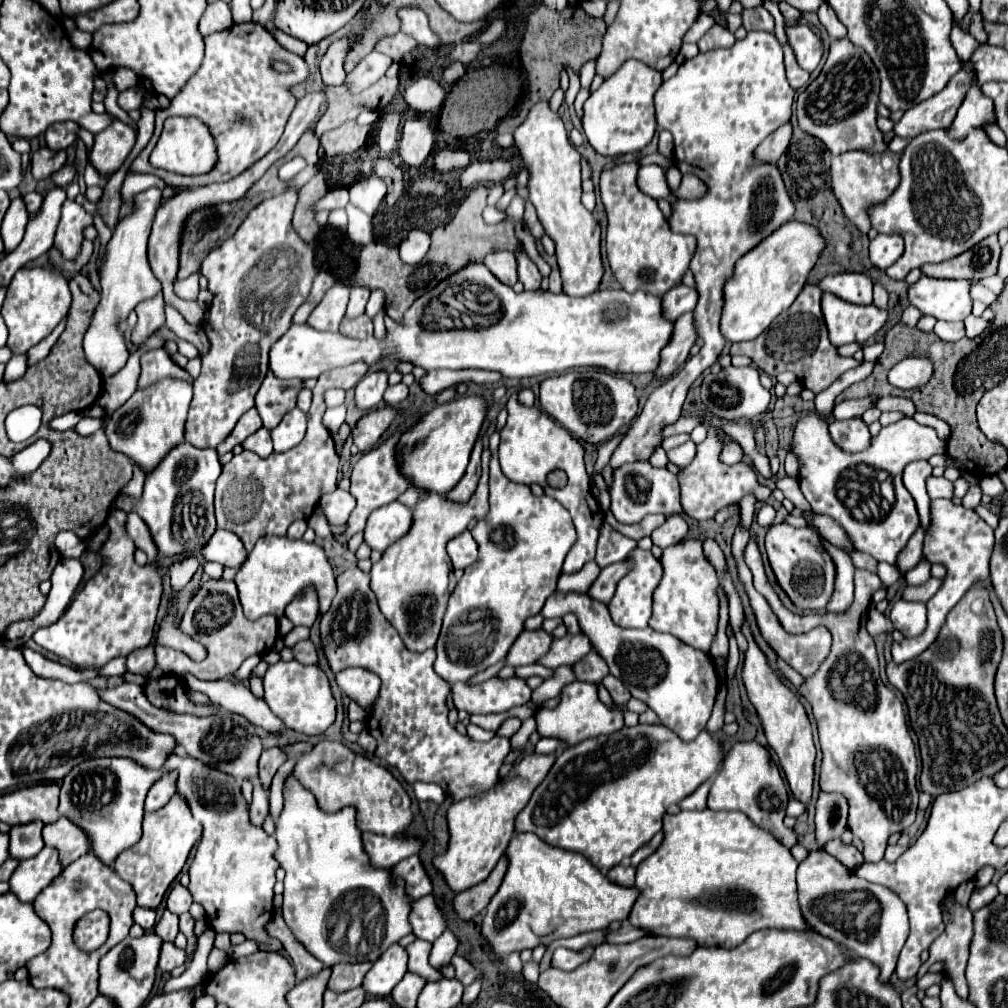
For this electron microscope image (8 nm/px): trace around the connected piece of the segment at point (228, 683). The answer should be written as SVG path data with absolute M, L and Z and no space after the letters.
M185 674L185 684L189 690L203 692L213 704L221 706L227 712L247 718L251 724L267 730L269 734L281 734L285 730L279 716L275 716L263 698L257 698L249 686L237 678L229 680L197 680L191 674Z

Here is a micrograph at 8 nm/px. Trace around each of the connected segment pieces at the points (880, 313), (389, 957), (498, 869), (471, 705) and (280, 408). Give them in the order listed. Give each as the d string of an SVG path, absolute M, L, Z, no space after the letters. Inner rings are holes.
M823 294L821 306L829 330L829 340L835 348L851 342L865 344L885 326L889 318L887 310L881 310L875 304L869 306L845 304L843 300L831 294Z
M393 944L367 972L363 980L363 988L371 990L371 996L381 996L387 998L393 988L401 982L401 978L407 974L407 950L399 944ZM379 990L379 992L373 992Z
M503 854L495 866L495 870L491 872L491 876L487 876L487 880L483 880L483 884L477 884L475 888L469 888L467 892L459 892L455 896L455 912L463 918L463 920L471 920L473 916L477 916L487 904L489 900L495 896L495 892L499 890L503 876L507 872L508 860Z
M493 676L479 684L451 684L451 696L457 710L465 710L469 714L491 714L527 704L531 700L531 688L523 678L503 680Z
M271 372L265 376L255 396L255 408L267 430L273 430L281 422L281 418L297 406L297 394L301 388L303 388L301 378L281 380Z

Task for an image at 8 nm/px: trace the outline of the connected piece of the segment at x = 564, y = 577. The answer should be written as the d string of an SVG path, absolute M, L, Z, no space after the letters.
M587 562L579 572L561 574L557 588L561 592L587 592L597 576L599 576L599 566L595 562Z

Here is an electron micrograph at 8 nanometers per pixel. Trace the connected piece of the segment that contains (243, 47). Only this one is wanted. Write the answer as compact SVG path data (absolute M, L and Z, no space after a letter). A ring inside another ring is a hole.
M233 24L223 32L205 36L205 58L201 68L187 80L183 90L165 110L157 110L155 132L147 148L137 160L133 160L131 170L149 172L159 176L167 184L185 186L189 190L199 186L209 186L215 182L227 182L247 170L251 164L261 160L281 138L285 124L295 108L295 96L291 88L309 78L309 66L303 56L285 50L261 24ZM273 60L285 60L293 66L289 74L277 74L271 68ZM169 116L199 116L211 130L217 142L219 164L211 174L203 176L171 176L167 170L157 170L149 164L149 154L163 130L163 122Z

